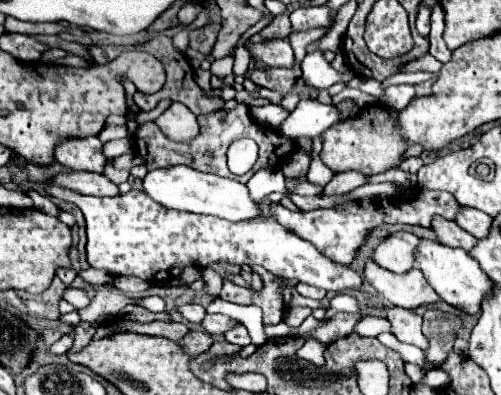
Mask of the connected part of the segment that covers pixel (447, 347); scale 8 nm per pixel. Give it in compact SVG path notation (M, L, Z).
M434 307L424 311L422 331L430 339L426 369L432 369L436 365L440 365L448 357L448 353L454 347L456 331L464 325L462 315L464 313L456 315L452 311L442 311L442 309L434 309Z

